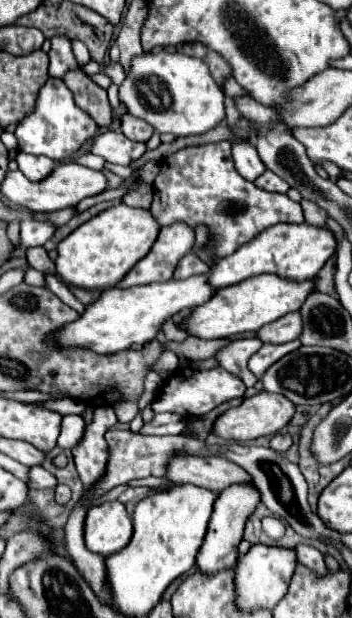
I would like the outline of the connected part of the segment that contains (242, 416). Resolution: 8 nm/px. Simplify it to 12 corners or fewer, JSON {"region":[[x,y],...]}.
{"region":[[255,394],[213,422],[223,440],[277,434],[295,414],[285,396]]}

